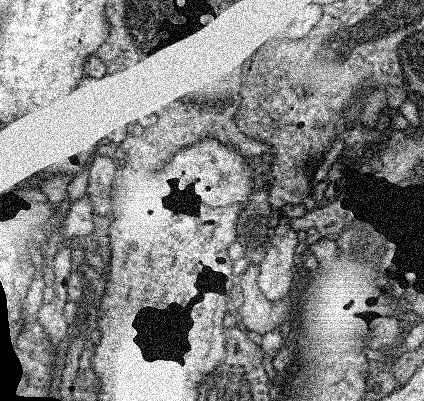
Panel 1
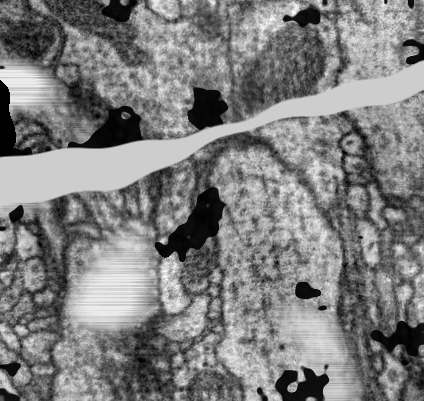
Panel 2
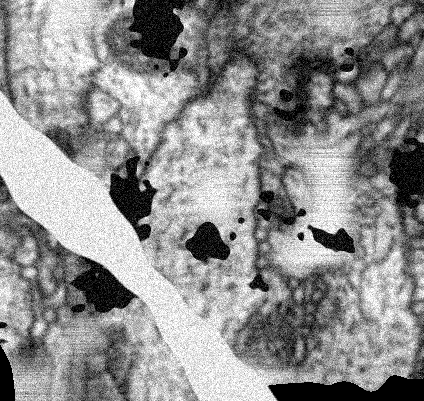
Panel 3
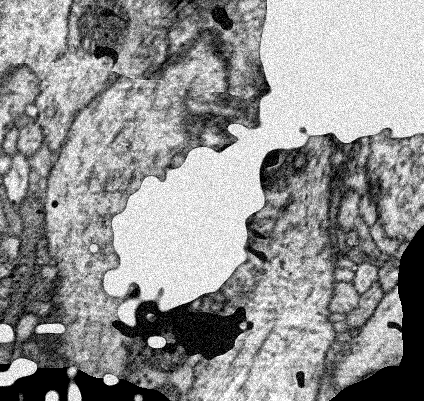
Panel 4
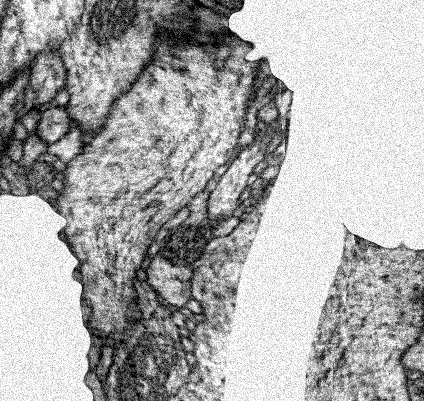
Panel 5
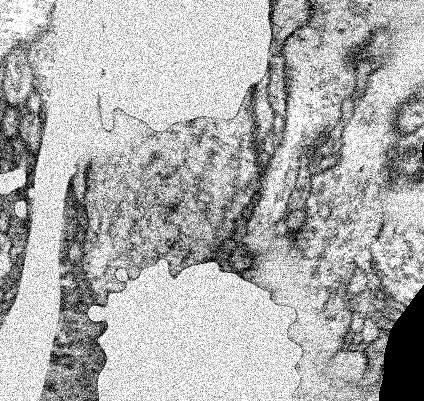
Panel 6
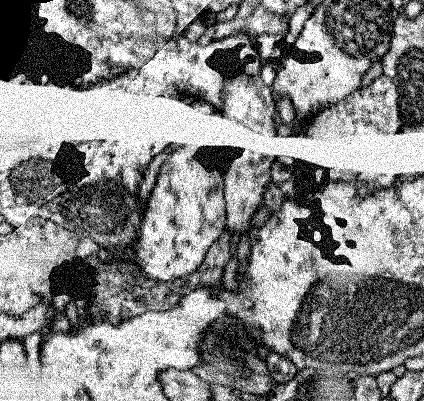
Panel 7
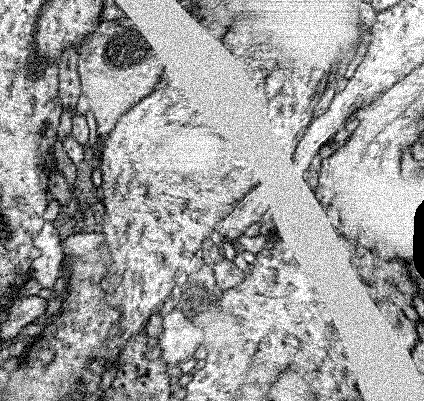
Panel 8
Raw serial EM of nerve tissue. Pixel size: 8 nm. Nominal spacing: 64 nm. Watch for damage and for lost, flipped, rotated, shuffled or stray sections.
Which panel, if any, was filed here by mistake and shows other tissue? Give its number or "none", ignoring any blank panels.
7

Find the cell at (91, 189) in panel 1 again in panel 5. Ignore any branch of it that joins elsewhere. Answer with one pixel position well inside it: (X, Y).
(51, 128)

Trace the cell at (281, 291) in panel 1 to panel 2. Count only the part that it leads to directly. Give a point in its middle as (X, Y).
(173, 297)

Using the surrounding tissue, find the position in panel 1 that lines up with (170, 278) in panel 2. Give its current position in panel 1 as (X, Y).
(282, 248)

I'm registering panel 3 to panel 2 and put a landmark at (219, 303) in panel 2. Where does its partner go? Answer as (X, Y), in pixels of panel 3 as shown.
(259, 236)

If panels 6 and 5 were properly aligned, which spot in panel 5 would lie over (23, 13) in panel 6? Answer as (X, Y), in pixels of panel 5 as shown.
(53, 3)

